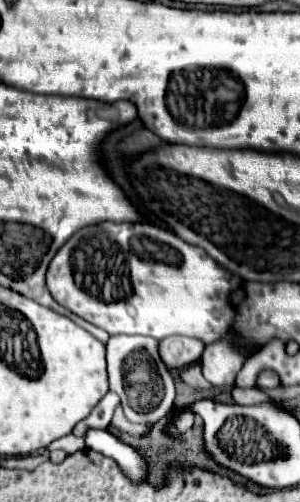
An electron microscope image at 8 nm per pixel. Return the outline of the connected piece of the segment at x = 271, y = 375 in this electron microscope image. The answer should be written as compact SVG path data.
M263 371L257 379L257 387L261 389L275 389L279 387L279 375L275 371Z

